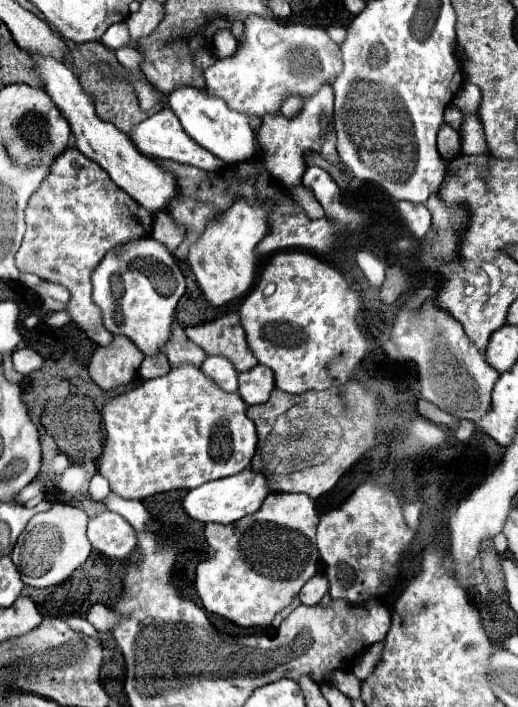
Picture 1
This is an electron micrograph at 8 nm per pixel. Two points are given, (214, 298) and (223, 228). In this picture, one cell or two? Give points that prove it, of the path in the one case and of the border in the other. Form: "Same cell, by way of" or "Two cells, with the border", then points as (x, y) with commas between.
Same cell, by way of (225, 284), (206, 255)

